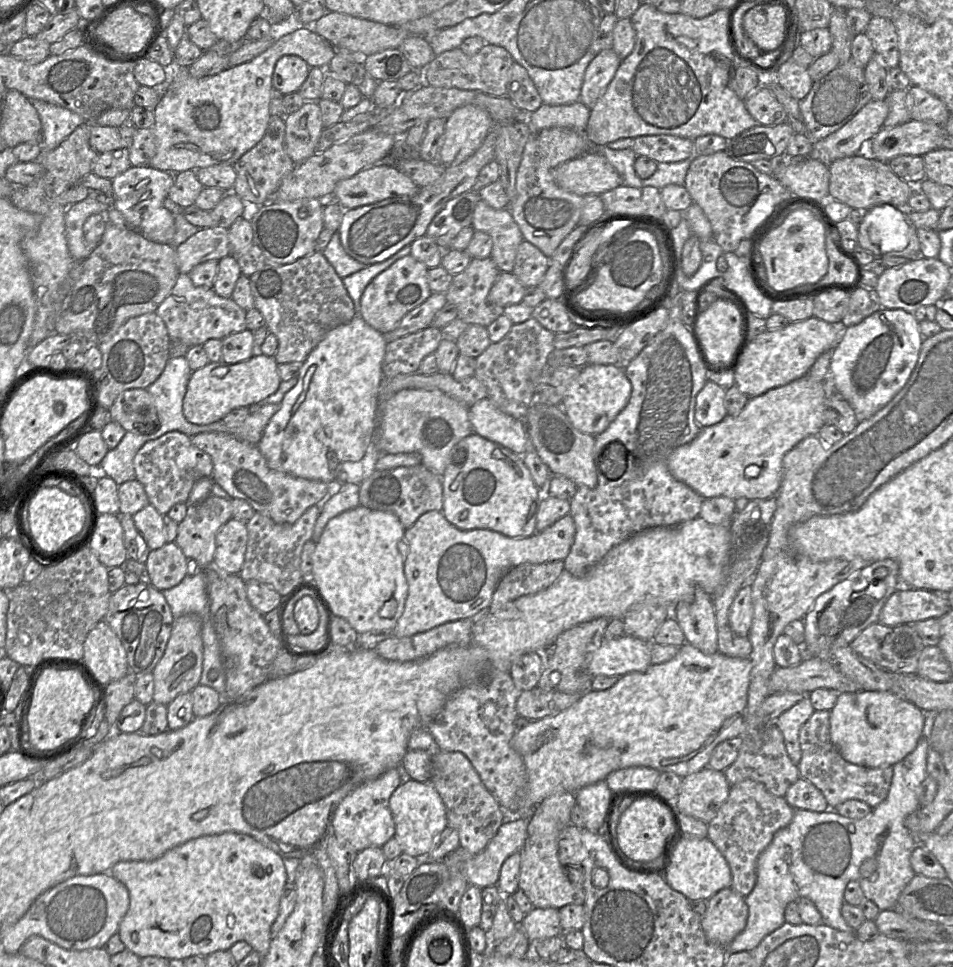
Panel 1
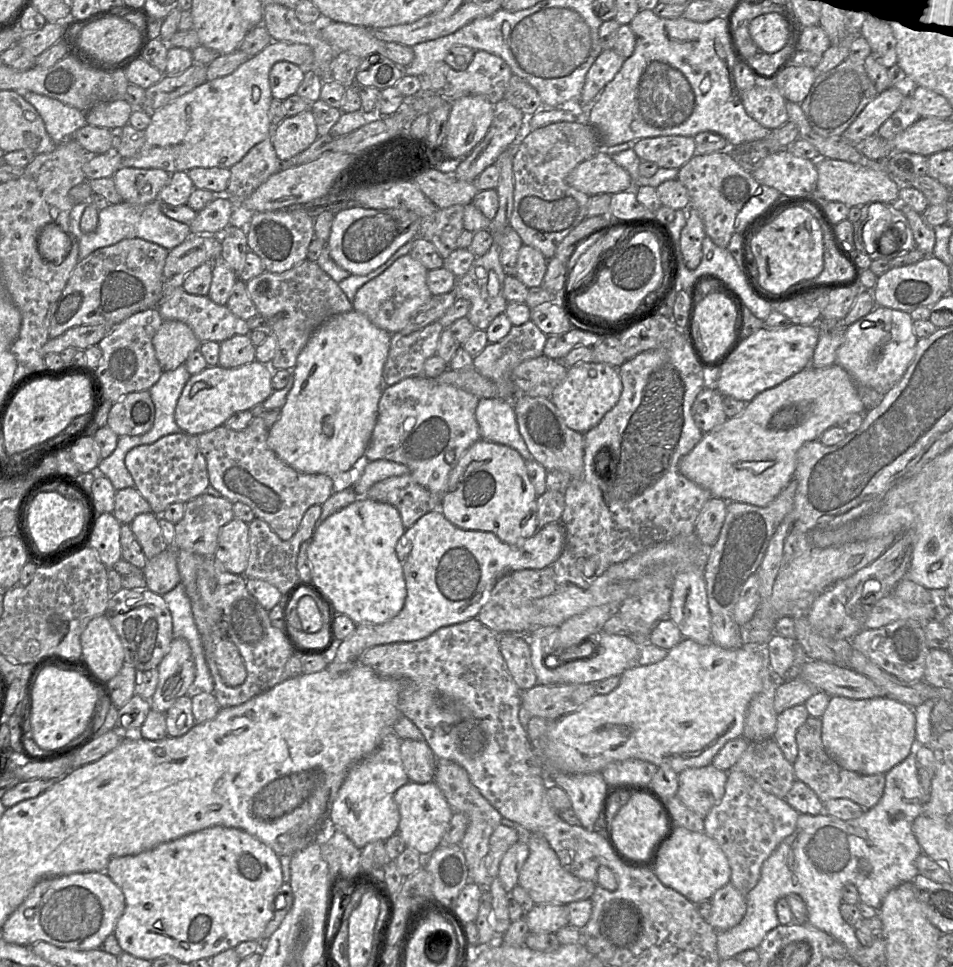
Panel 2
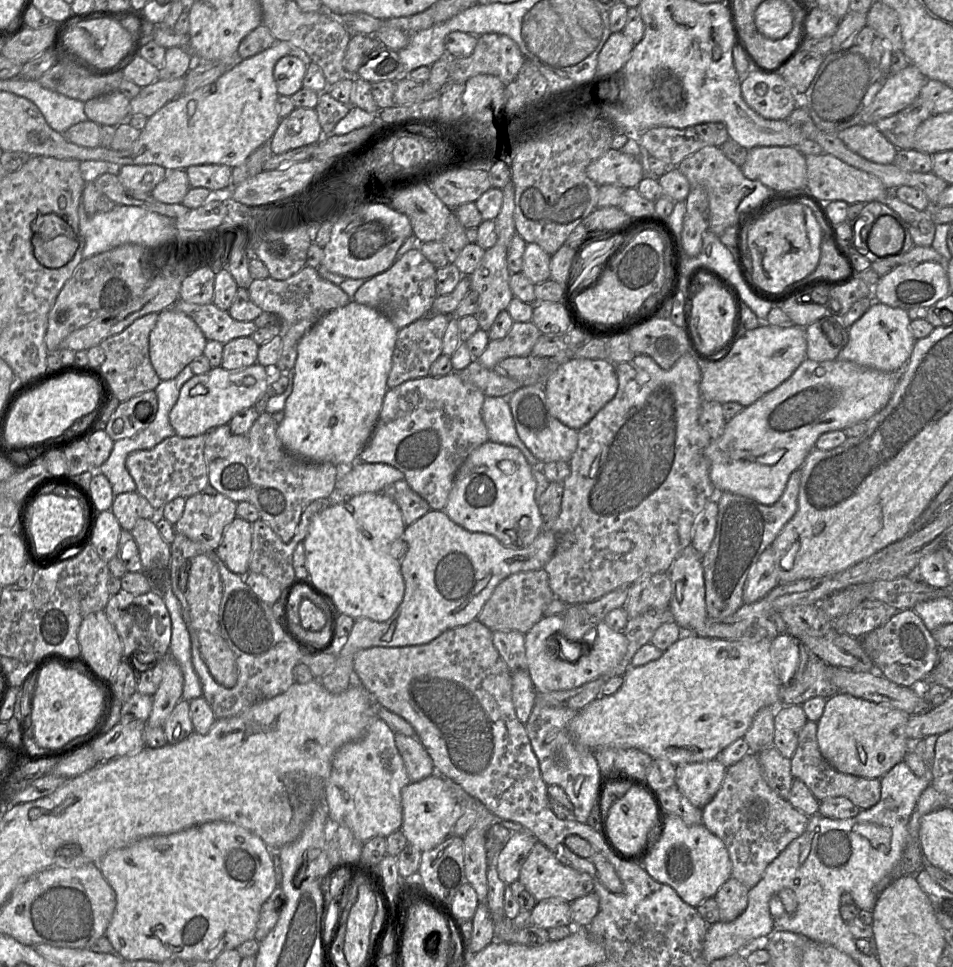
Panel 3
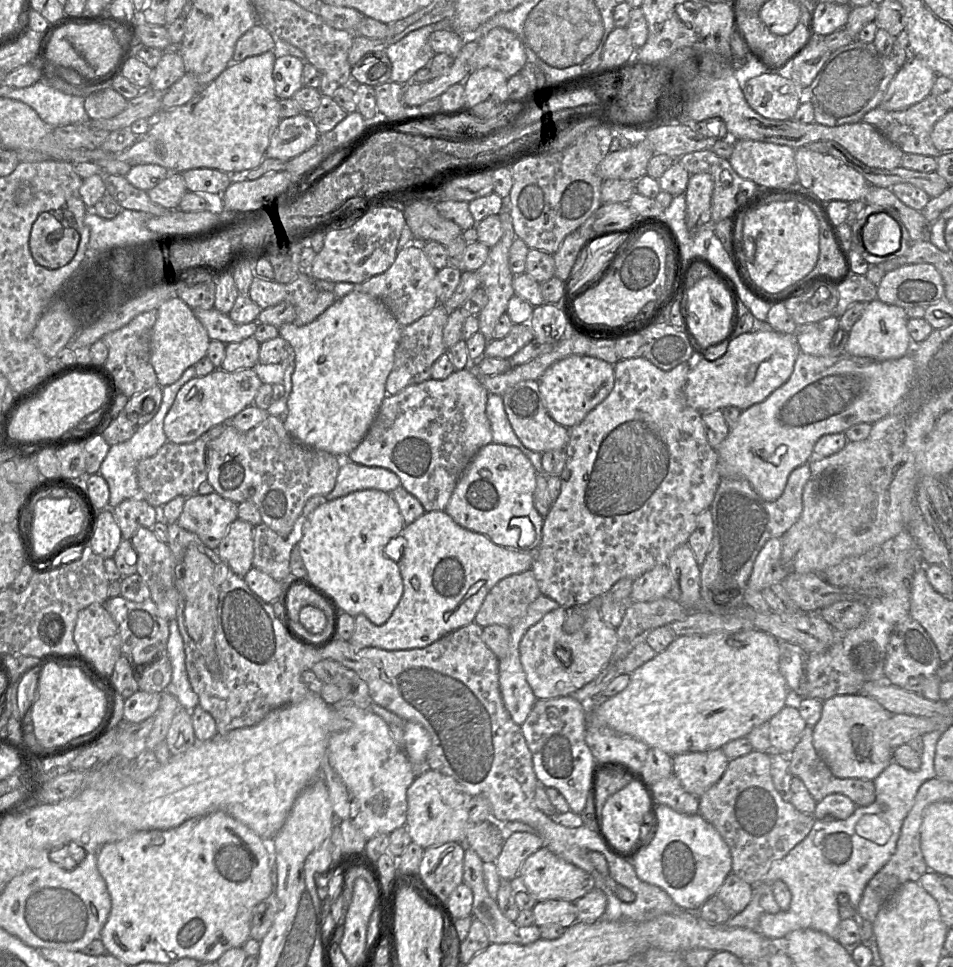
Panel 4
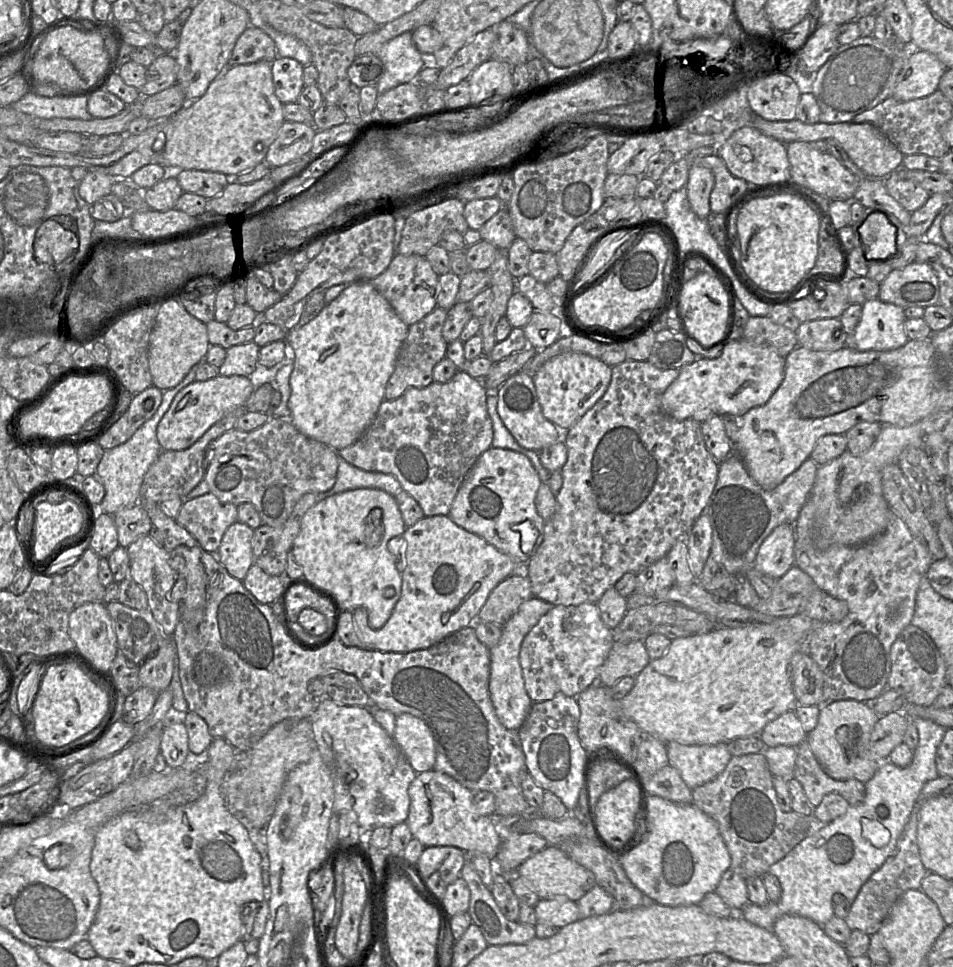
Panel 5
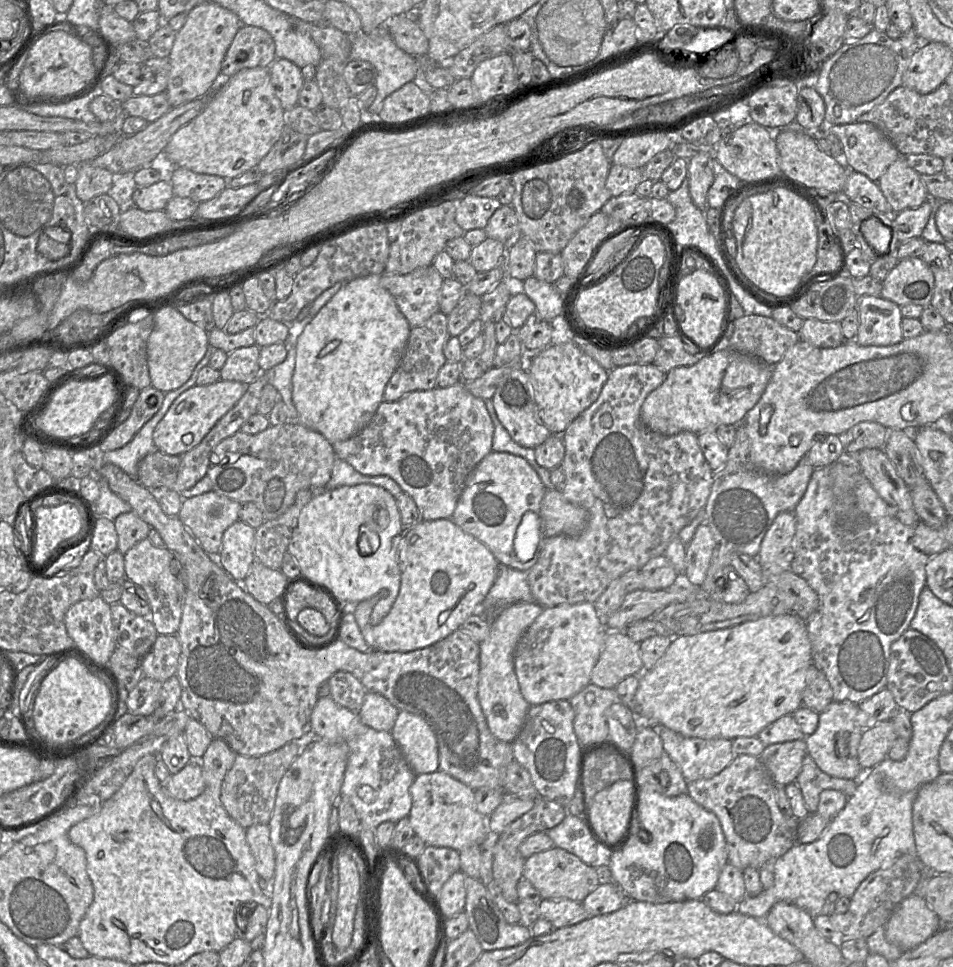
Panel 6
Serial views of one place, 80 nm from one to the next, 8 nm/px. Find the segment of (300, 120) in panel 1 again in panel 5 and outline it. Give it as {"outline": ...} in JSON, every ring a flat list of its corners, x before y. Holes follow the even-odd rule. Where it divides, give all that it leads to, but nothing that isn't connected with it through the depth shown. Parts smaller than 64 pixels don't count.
{"outline":[[285,121,264,161,277,168,305,156,311,150,316,132,313,125]]}

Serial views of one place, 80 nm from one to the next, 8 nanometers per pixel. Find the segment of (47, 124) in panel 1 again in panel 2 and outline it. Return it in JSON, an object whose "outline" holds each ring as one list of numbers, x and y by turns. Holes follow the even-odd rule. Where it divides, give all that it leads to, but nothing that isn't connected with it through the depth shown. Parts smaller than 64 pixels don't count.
{"outline":[[13,90,32,104,42,117,45,129,56,143,71,138,87,124,86,113,59,100,27,90]]}

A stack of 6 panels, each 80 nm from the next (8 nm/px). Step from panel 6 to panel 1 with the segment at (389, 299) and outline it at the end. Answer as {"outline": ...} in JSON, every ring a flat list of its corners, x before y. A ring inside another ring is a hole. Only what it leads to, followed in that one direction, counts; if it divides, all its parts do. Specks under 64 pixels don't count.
{"outline":[[356,316,349,323,331,330,323,340,320,341,302,363,297,384,285,394,279,410,271,417,264,429,261,440,257,444,257,447,271,469,294,477,329,483,338,479,344,464,360,461,364,457,368,446,374,440,376,427,378,425,378,395,382,380,382,362,385,356,386,346,387,341,383,334,367,324,360,316]]}

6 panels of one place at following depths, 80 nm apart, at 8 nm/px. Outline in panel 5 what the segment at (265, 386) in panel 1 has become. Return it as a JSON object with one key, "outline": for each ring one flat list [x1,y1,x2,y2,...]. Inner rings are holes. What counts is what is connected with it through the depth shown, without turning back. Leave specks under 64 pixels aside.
{"outline":[[218,375,207,381,194,381,183,388,173,399,156,430,162,451,181,451,192,446,216,422,240,409,254,392,253,381,247,376]]}

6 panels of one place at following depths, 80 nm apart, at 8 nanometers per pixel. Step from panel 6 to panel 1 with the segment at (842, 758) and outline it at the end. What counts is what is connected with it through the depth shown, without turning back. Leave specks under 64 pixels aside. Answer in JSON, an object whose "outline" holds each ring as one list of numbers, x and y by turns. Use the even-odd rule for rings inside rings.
{"outline":[[858,691,841,693,830,711,830,737,840,755,849,763,882,768,903,760,922,737,924,712,891,692]]}

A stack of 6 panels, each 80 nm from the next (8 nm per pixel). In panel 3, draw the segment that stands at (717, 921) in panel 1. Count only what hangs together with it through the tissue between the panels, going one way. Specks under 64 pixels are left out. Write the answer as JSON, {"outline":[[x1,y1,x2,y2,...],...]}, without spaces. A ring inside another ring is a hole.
{"outline":[[732,876,718,889,714,898,718,905,720,922,731,922,745,911,748,892,749,888]]}

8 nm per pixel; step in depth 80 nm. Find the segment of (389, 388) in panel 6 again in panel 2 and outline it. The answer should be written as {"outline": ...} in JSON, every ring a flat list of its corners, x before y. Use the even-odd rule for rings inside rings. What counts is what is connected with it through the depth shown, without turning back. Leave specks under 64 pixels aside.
{"outline":[[436,321,409,335,400,332,391,334,390,349,383,369,385,388,409,377,423,376,424,363,437,355,444,329]]}

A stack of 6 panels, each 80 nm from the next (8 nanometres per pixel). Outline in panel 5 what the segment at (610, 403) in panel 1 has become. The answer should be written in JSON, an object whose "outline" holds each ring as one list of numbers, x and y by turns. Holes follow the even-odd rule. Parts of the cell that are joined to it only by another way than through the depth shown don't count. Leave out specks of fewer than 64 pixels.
{"outline":[[578,352,563,353,548,360,532,376,544,417,561,431,568,431,602,398,611,377,611,366,600,358]]}

